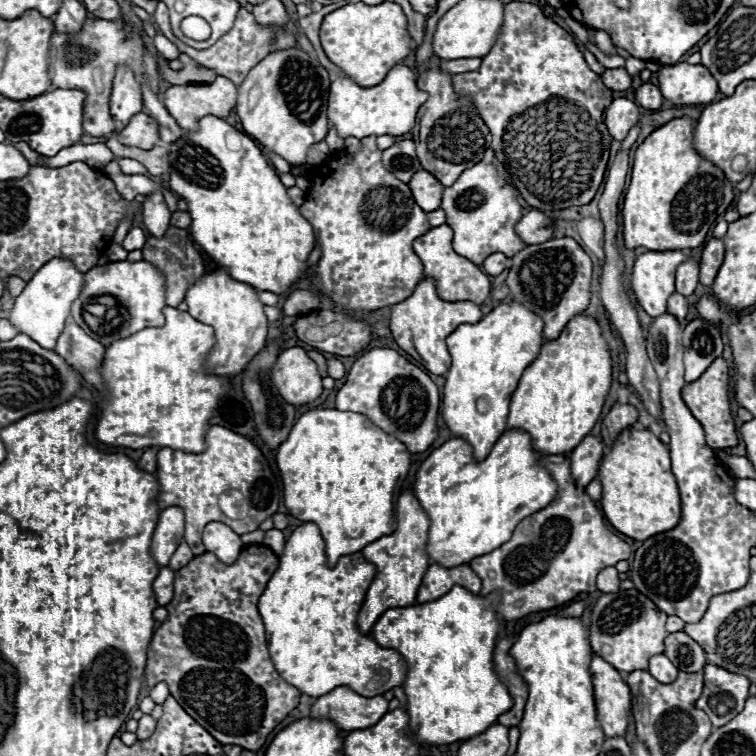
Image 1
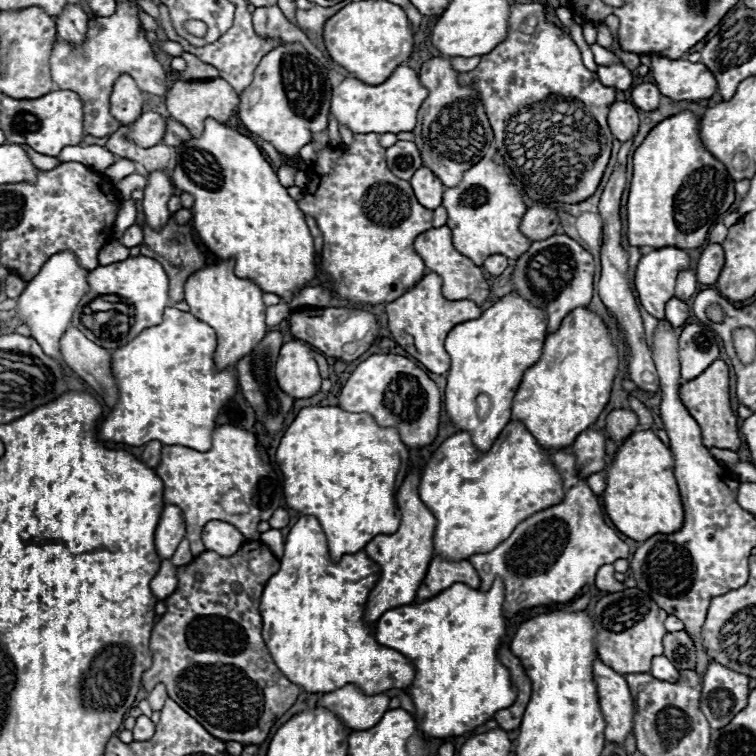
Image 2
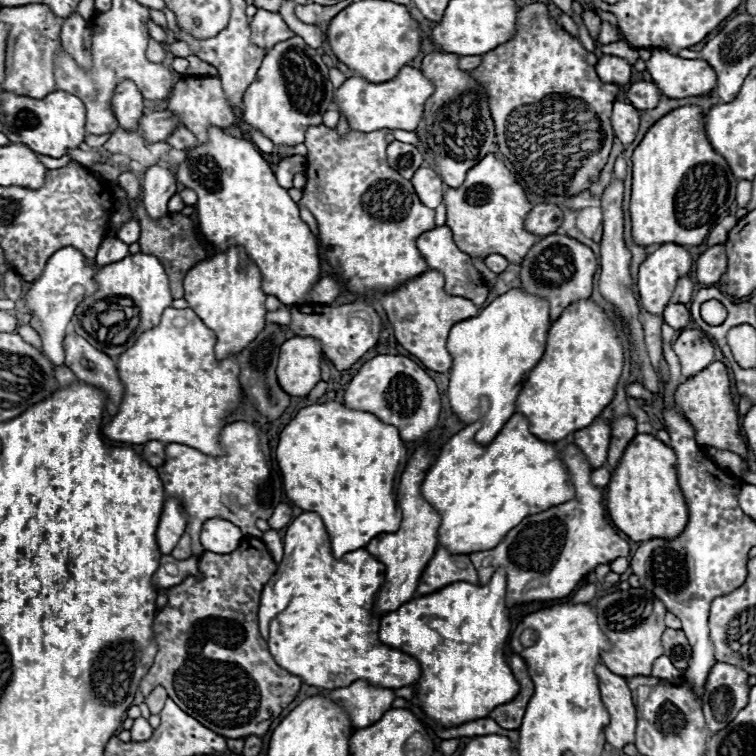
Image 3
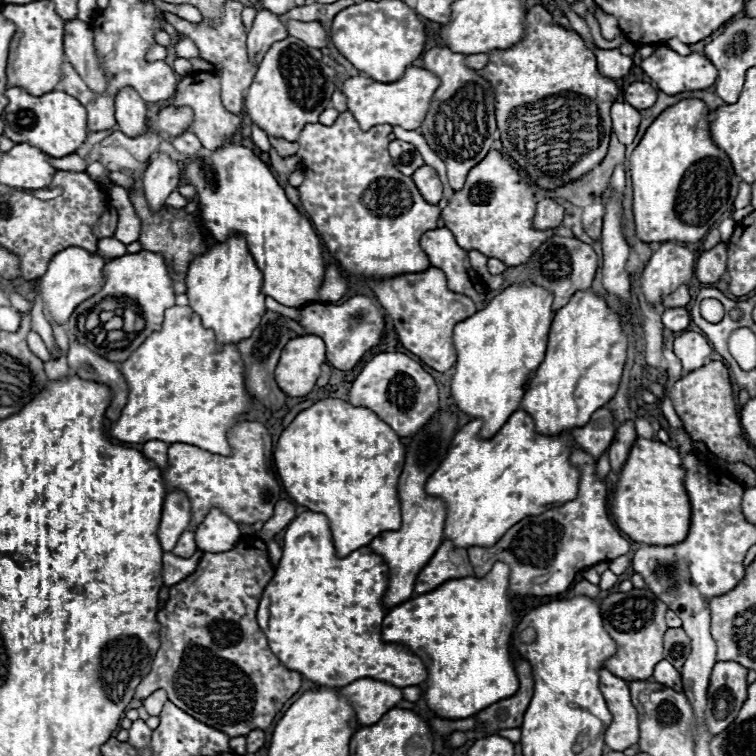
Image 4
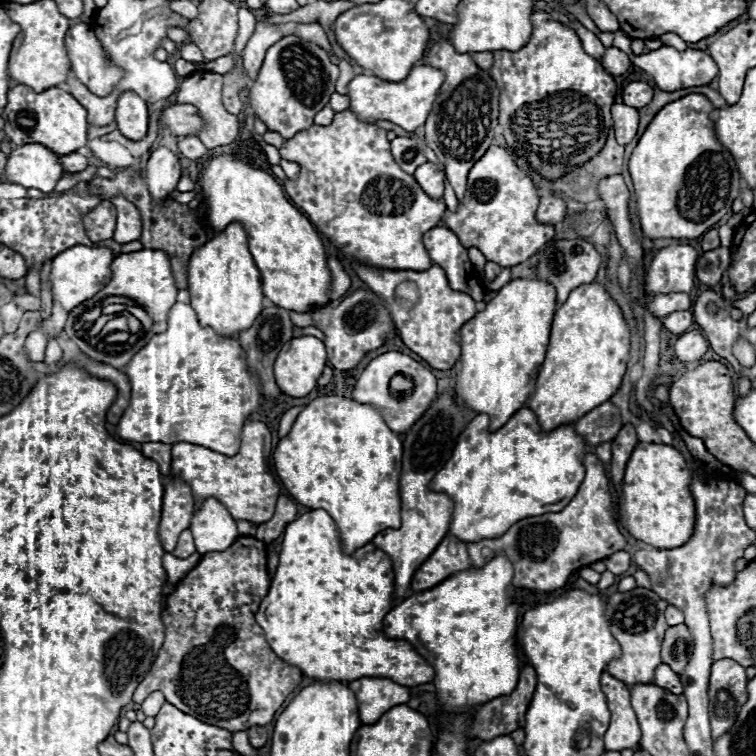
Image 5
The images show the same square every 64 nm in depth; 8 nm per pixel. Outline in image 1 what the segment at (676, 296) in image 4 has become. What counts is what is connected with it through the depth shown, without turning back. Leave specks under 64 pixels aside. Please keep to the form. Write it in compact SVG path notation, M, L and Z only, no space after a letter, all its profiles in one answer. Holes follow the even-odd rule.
M690 256L676 270L676 290L680 290L680 294L684 296L690 296L698 286L698 274L700 274L700 264Z

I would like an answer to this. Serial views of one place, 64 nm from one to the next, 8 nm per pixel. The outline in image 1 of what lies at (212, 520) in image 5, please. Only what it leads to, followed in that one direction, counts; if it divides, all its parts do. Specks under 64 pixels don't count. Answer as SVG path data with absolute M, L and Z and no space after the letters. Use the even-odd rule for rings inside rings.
M210 522L204 528L202 538L204 538L206 552L212 552L226 566L234 564L238 560L242 548L244 548L240 536L222 522Z

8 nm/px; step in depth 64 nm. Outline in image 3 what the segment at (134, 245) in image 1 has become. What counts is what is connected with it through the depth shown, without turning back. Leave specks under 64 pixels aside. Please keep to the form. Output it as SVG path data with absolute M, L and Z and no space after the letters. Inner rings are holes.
M128 220L120 230L118 230L118 240L122 240L124 244L136 244L140 238L140 224L138 220Z

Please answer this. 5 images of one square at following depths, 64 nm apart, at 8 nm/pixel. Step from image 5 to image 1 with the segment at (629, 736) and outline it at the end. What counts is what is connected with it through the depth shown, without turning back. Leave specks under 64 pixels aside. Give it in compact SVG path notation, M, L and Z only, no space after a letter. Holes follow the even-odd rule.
M592 654L592 684L598 720L608 738L624 736L628 728L630 710L630 688L622 680L620 672L604 662L598 654Z

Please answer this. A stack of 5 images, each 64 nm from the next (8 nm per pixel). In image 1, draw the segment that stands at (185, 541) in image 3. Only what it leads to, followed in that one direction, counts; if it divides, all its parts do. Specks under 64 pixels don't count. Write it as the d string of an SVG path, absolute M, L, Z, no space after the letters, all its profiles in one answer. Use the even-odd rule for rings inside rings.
M182 542L180 546L178 546L178 550L174 552L174 556L170 558L170 568L176 572L176 570L180 570L180 568L184 568L190 560L194 558L194 554L192 554L192 550L190 550L190 546L186 544L186 542Z

